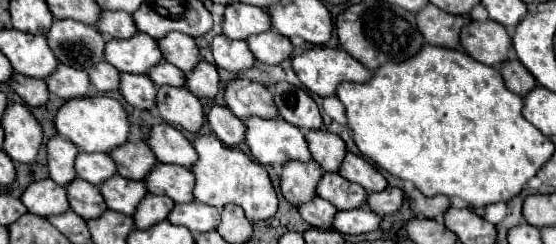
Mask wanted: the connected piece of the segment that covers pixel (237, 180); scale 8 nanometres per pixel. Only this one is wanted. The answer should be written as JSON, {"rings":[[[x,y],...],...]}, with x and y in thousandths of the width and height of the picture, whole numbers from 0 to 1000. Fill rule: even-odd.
{"rings":[[[354,553],[347,578],[347,602],[358,635],[354,668],[340,684],[340,701],[351,717],[351,766],[347,807],[369,840],[401,848],[401,840],[430,840],[441,865],[441,889],[448,906],[469,906],[498,865],[498,791],[487,758],[487,734],[477,701],[477,684],[455,668],[448,635],[437,643],[437,619],[415,611],[401,594],[383,553]],[[430,627],[430,635],[426,635]]]}

